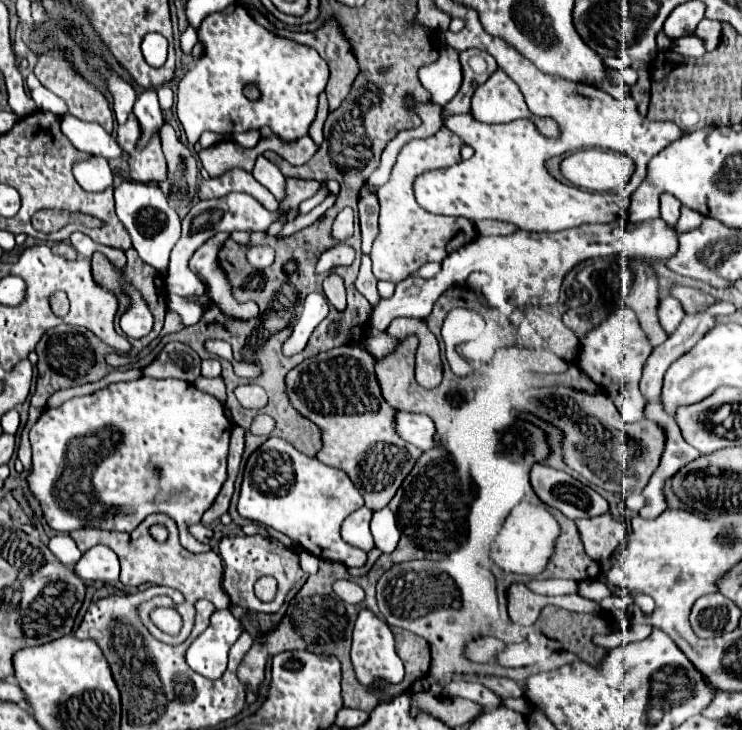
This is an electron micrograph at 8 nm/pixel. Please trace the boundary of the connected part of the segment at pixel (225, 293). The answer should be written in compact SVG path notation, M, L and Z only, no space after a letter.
M215 234L209 238L191 258L189 266L191 270L201 278L205 284L205 294L217 302L227 314L235 318L255 318L259 314L259 306L253 302L235 302L231 298L231 288L223 276L223 270L217 264L217 254L221 250L221 244L227 240L227 234Z

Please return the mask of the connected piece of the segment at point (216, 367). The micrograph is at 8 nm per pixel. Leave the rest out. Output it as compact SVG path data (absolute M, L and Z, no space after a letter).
M209 358L209 360L203 360L201 364L201 374L207 376L207 378L215 378L221 374L221 364L217 358Z

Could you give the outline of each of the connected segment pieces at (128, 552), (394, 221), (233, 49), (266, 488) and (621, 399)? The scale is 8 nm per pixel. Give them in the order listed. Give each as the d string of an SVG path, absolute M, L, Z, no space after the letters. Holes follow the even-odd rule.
M151 514L147 516L141 526L137 526L131 534L121 534L121 532L107 532L107 530L93 530L93 528L83 528L83 530L73 530L69 534L77 548L81 552L87 552L89 548L97 544L109 546L121 560L121 582L125 586L139 586L139 584L161 584L161 586L171 586L183 592L187 602L197 602L201 598L209 600L215 604L215 608L227 608L229 606L229 596L225 594L221 580L223 580L223 562L221 558L209 550L203 554L193 554L185 550L179 542L179 530L173 518L167 514ZM153 524L165 524L169 530L169 540L159 544L157 540L151 538L149 526Z
M441 126L435 136L425 140L413 140L403 146L397 164L393 168L391 180L379 190L379 202L381 202L379 234L371 250L373 274L377 276L377 280L389 280L397 284L413 276L425 262L441 262L445 256L449 256L463 244L469 244L475 238L475 228L469 220L431 214L423 210L415 200L415 190L413 190L419 172L447 168L462 161L460 150L463 144L465 142L461 140L461 136Z
M237 2L221 12L207 16L201 22L199 36L205 44L205 56L199 58L193 64L193 68L183 76L177 92L177 116L187 134L189 144L195 144L199 136L207 130L217 132L221 136L231 136L249 130L261 130L263 126L267 126L273 134L277 134L277 138L285 142L299 140L307 134L311 122L315 120L317 98L325 90L329 80L327 62L319 56L319 52L313 46L273 36L263 26L255 24L251 14L247 14L247 10ZM247 84L255 84L261 90L261 98L249 100L243 94L243 88Z
M269 438L247 460L237 510L243 518L287 534L309 554L351 568L363 566L367 560L367 552L361 548L353 548L341 538L341 524L351 512L361 506L363 496L351 484L343 470L325 466L317 458L301 454L291 444L287 444L287 440Z
M619 308L615 314L611 314L605 320L605 324L601 324L599 330L591 330L579 342L581 346L579 346L577 366L585 374L589 374L593 382L605 388L605 392L615 400L625 422L641 420L645 400L639 392L639 376L647 356L651 354L651 346L647 344L647 338L643 336L643 330L635 320L635 312L631 312L631 308Z

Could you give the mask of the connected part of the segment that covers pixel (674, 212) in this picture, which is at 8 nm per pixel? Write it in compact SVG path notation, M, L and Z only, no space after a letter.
M671 194L661 196L661 218L665 224L669 224L669 226L677 224L679 208L681 208L681 202L675 196L671 196Z

